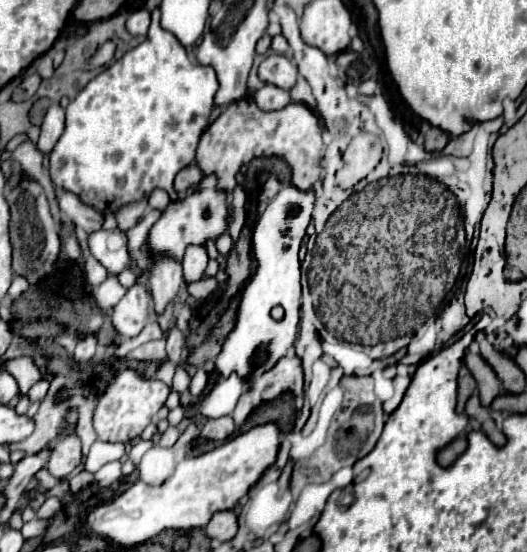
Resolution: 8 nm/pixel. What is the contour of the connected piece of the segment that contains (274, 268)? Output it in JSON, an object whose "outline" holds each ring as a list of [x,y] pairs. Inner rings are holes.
{"outline":[[[293,184],[285,186],[265,208],[265,212],[257,218],[255,228],[253,228],[253,258],[255,258],[255,272],[249,278],[249,282],[241,290],[241,300],[237,308],[237,318],[233,330],[227,334],[221,352],[215,358],[215,368],[217,372],[227,378],[231,372],[237,372],[241,380],[249,380],[251,374],[253,378],[261,376],[265,370],[273,368],[281,356],[287,354],[287,350],[293,346],[297,338],[297,324],[299,324],[299,296],[301,296],[301,270],[299,270],[299,248],[301,240],[305,236],[305,228],[309,226],[311,220],[311,210],[315,202],[315,190],[297,190]],[[275,306],[281,306],[285,310],[283,320],[275,320],[271,316],[271,310]]]}

